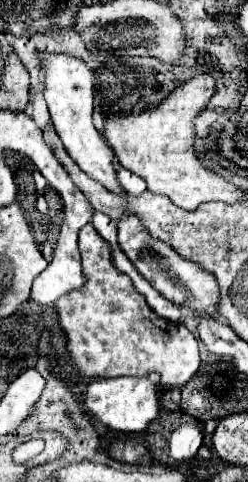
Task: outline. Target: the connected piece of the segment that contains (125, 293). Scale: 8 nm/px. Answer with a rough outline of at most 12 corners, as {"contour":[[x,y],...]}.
{"contour":[[93,225],[87,277],[53,303],[67,355],[87,379],[199,371],[183,323],[151,311]]}

